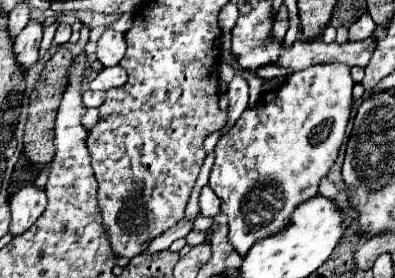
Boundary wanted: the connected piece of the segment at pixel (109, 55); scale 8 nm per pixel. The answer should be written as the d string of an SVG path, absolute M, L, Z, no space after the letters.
M108 29L100 41L98 41L98 49L96 49L96 55L98 55L98 61L104 65L104 67L112 67L112 65L118 65L120 59L124 57L126 53L126 41L124 41L124 35L114 31L114 29Z

